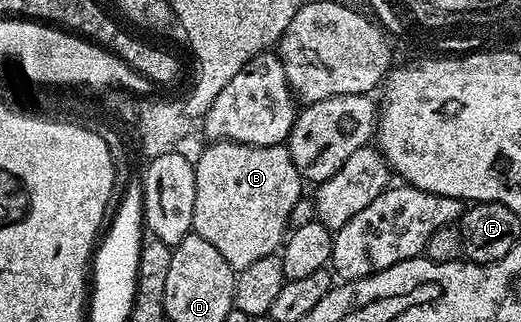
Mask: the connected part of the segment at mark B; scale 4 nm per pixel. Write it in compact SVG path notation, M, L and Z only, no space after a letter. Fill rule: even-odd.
M218 140L209 143L198 156L194 160L196 177L192 232L206 238L206 242L210 242L210 246L214 246L214 250L218 250L218 254L222 254L222 258L226 258L226 262L230 262L230 266L237 270L258 262L258 258L277 255L290 228L290 212L302 196L302 177L287 147L284 144L250 146L233 140Z

